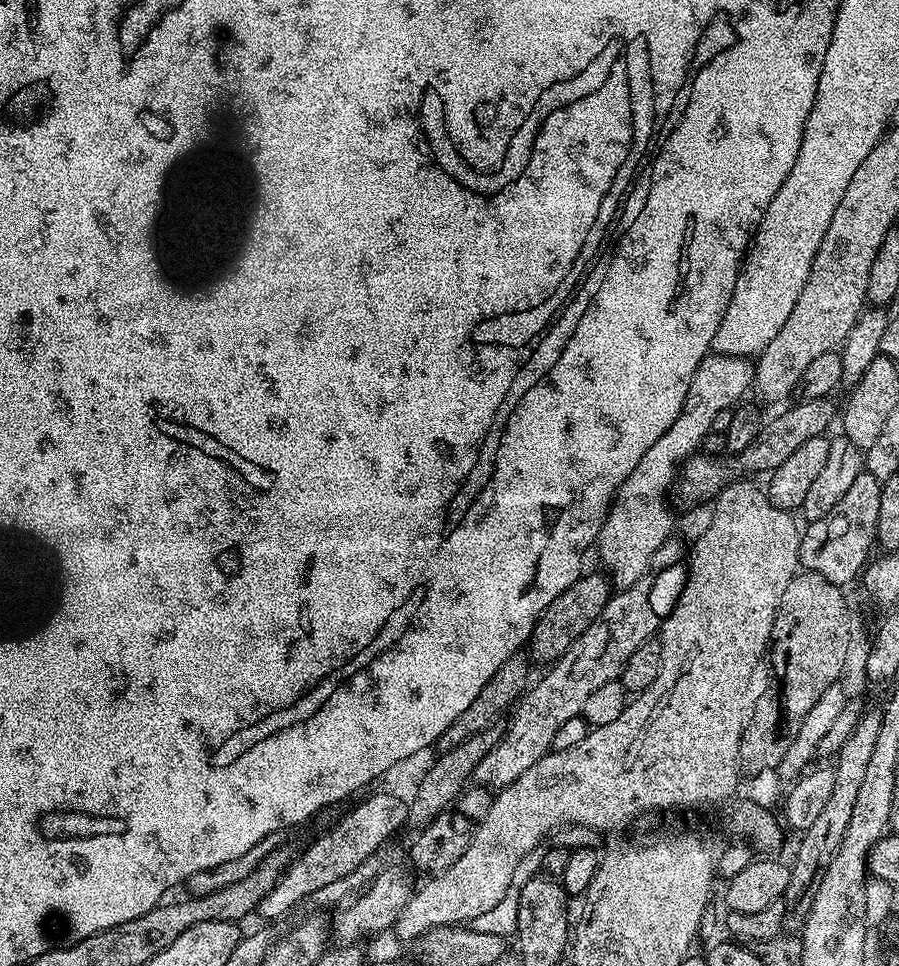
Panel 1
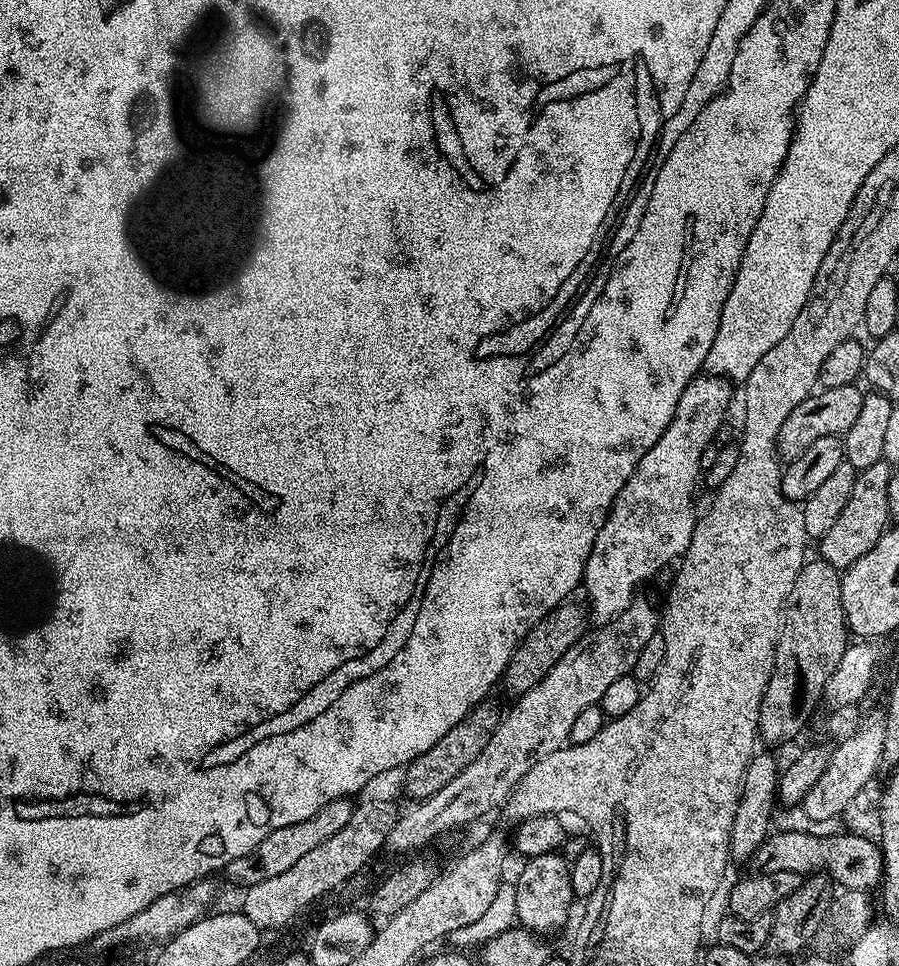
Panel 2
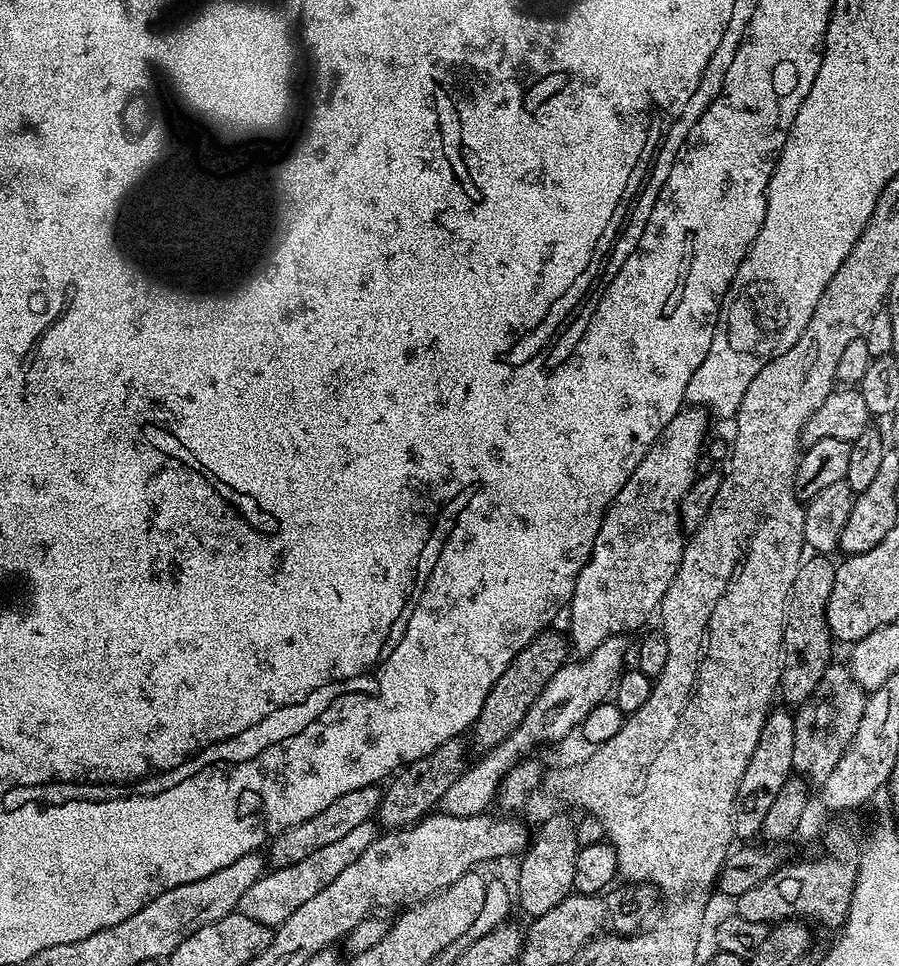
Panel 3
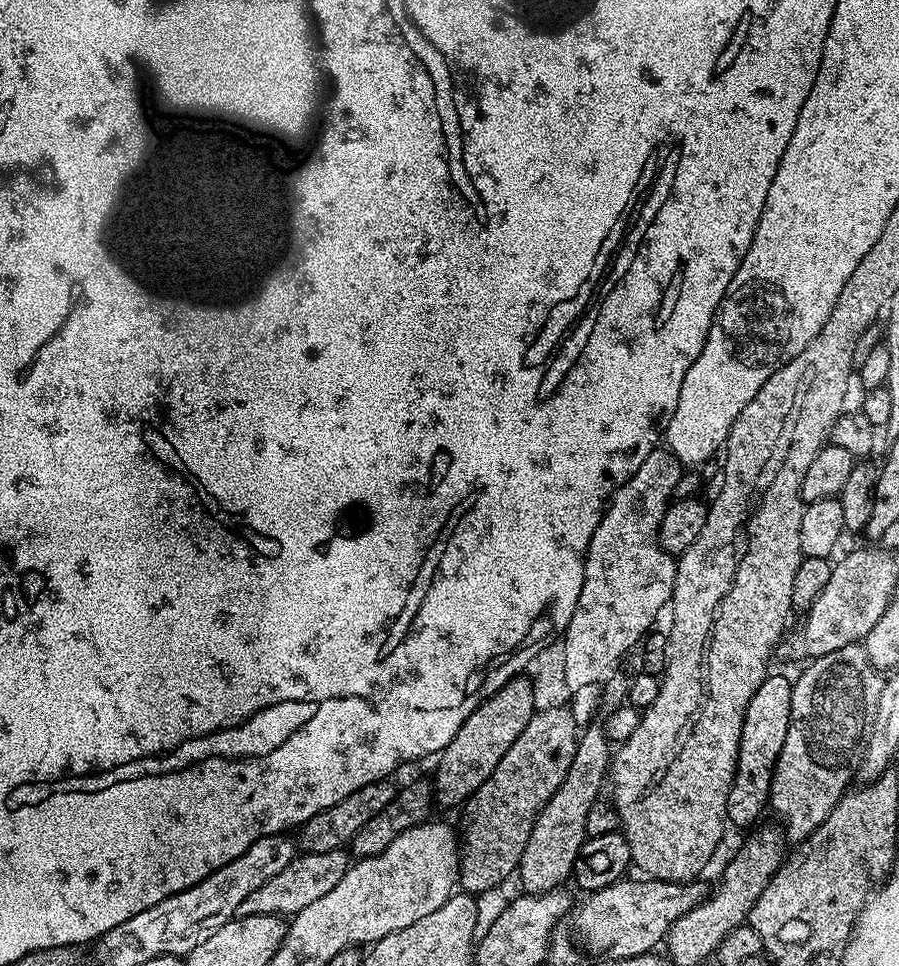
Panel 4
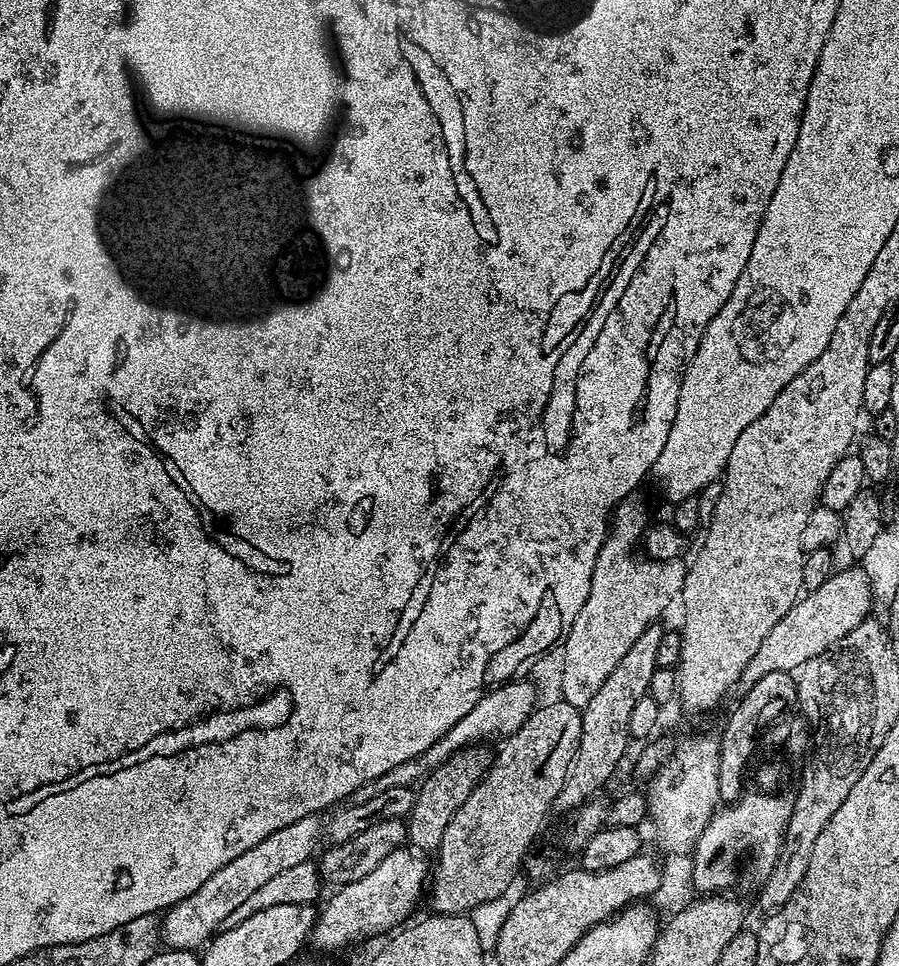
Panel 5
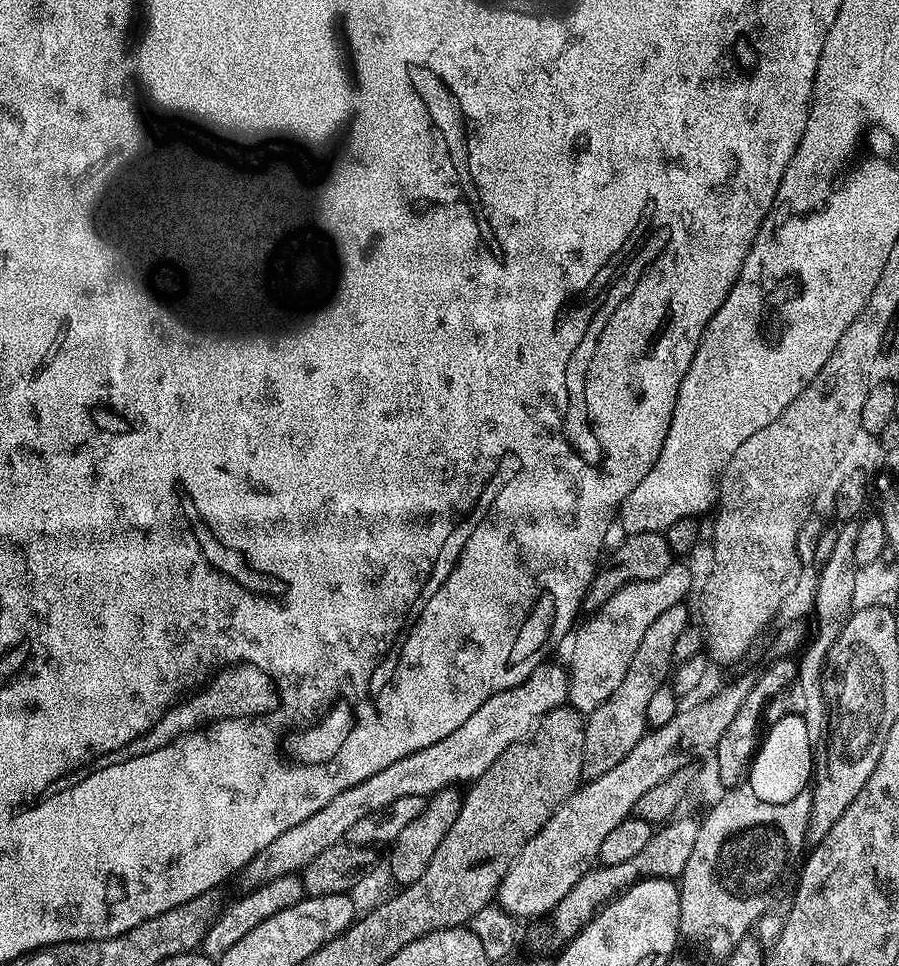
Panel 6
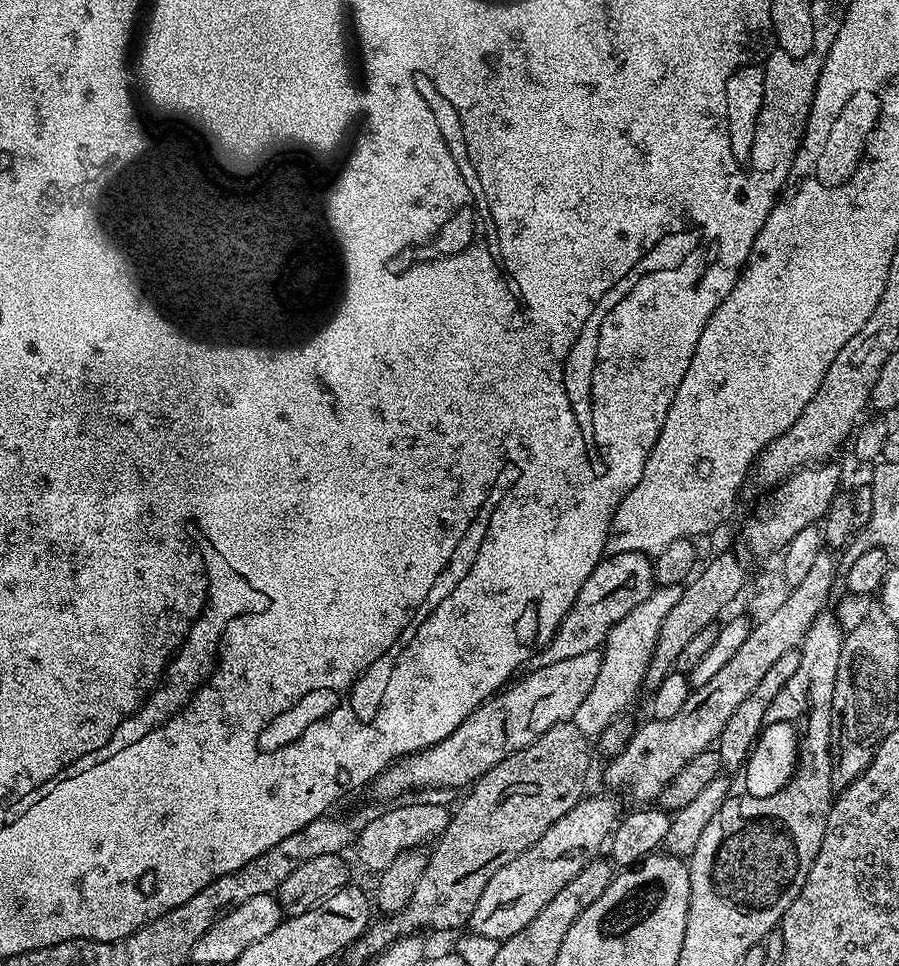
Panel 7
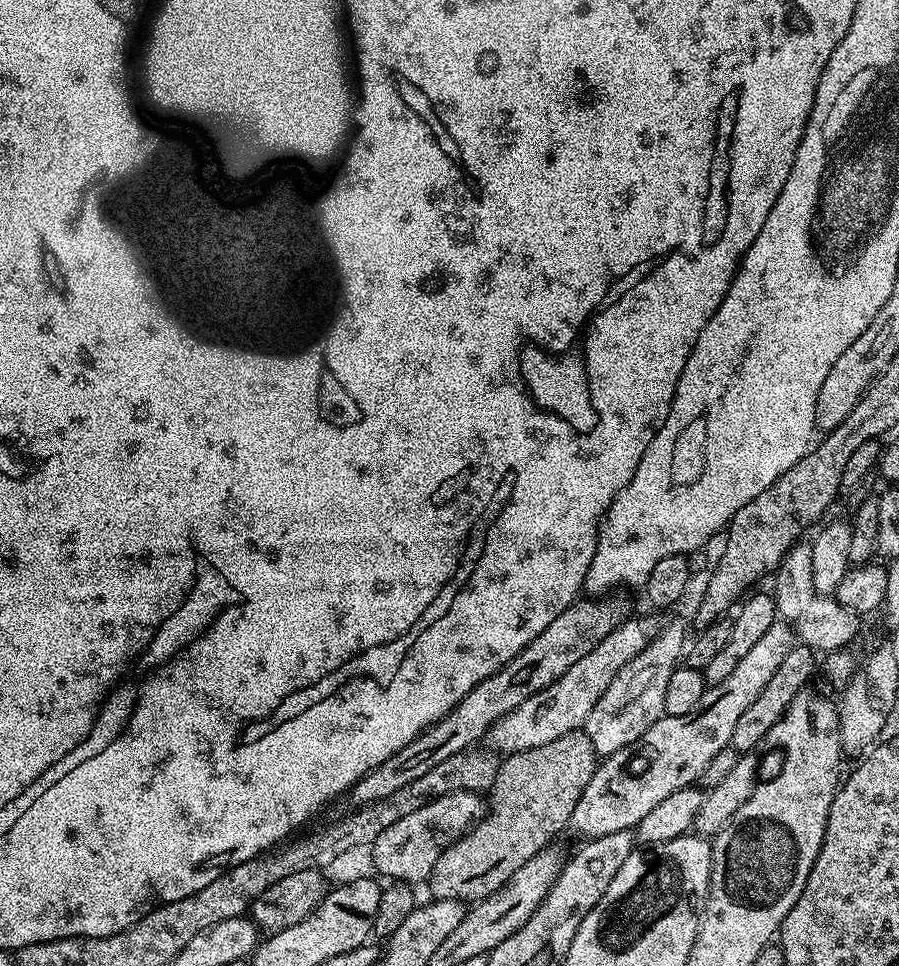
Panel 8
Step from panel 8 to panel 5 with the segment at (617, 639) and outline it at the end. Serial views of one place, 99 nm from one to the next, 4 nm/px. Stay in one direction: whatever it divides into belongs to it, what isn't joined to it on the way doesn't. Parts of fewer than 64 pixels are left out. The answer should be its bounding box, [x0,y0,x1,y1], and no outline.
[163,678,538,950]

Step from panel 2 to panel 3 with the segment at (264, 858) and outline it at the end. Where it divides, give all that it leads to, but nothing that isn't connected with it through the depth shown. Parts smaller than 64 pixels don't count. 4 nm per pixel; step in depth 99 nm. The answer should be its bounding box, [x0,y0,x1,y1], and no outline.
[270,784,381,868]

